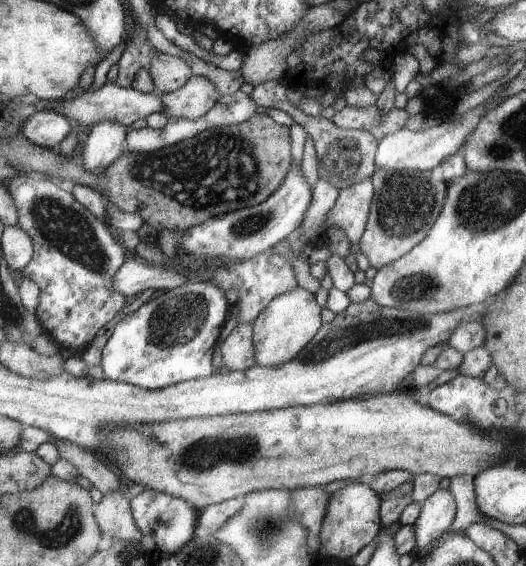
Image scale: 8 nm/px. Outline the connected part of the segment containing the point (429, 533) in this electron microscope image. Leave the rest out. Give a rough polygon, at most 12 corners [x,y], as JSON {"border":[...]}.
{"border":[[444,484],[421,503],[415,548],[448,532],[455,498]]}

